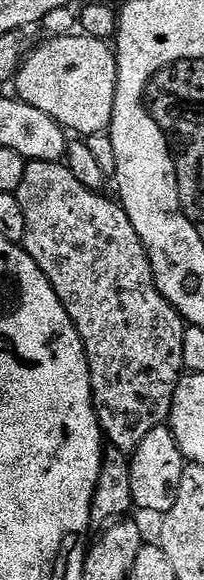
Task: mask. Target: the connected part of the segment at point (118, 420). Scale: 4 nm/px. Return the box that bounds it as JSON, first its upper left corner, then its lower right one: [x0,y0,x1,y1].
[16,160,187,454]

